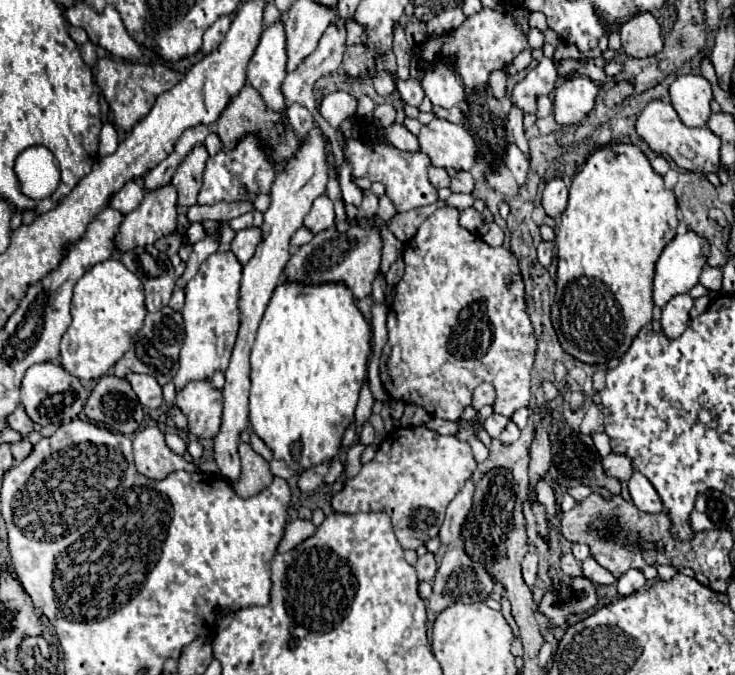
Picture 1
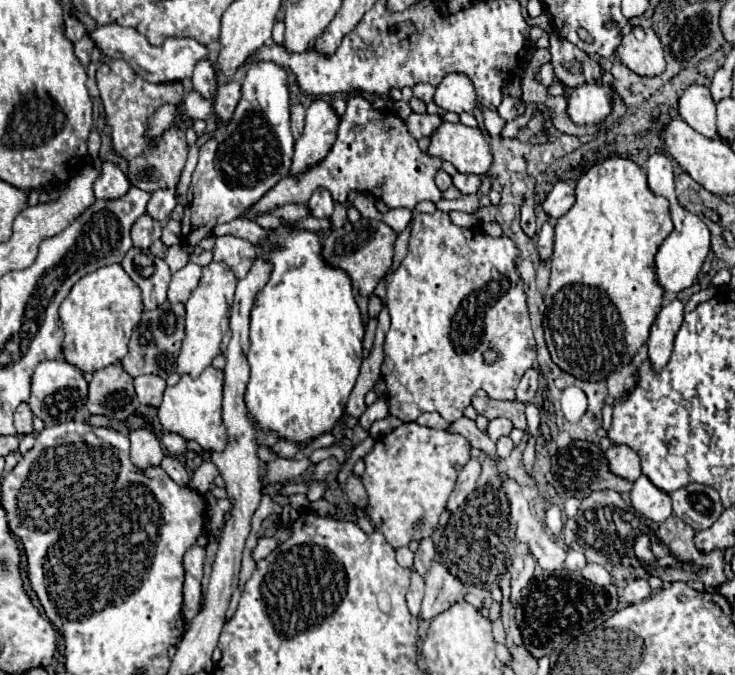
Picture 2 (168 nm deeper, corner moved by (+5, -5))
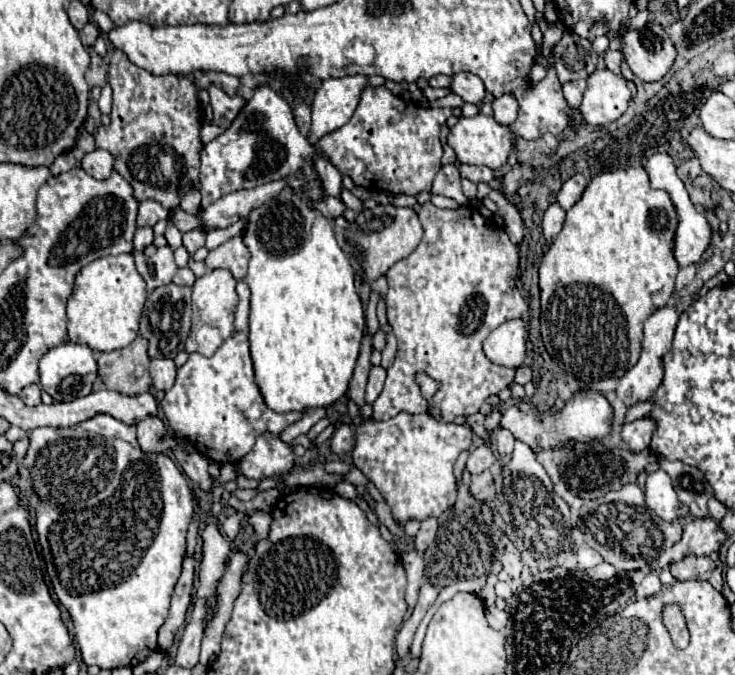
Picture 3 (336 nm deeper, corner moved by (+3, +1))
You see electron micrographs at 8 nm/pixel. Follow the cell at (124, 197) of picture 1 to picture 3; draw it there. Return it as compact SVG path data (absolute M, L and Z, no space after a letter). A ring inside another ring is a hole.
M96 149L82 159L82 169L98 181L104 181L114 171L114 155L104 149Z

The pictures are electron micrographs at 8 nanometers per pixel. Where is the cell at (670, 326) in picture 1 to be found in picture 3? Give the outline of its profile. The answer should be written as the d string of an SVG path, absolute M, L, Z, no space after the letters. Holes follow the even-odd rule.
M666 305L662 309L658 309L654 315L648 317L648 321L644 323L644 341L642 341L642 355L638 359L638 363L620 379L620 385L616 389L618 397L626 403L632 405L636 401L646 401L656 387L662 383L662 375L664 375L664 367L662 367L662 357L670 351L672 347L672 339L674 339L674 329L678 323L678 309L674 305Z

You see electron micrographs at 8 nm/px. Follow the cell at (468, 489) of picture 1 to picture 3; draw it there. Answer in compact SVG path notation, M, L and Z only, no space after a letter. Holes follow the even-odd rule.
M480 445L478 449L474 449L466 461L466 469L470 471L470 475L476 475L484 469L490 469L494 463L494 455L490 451L488 445Z

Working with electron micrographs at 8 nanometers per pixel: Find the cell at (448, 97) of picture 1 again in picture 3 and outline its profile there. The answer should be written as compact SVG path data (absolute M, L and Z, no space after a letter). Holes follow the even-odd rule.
M460 71L460 73L456 73L456 75L452 77L452 81L450 81L450 91L456 93L456 95L460 95L466 103L476 103L476 105L478 105L478 103L484 99L484 95L486 95L482 79L480 79L478 75L474 75L474 73L468 73L468 71Z

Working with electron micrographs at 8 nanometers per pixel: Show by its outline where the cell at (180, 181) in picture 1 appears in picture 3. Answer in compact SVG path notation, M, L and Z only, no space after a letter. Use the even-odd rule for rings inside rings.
M146 199L138 207L138 227L154 227L160 219L166 219L168 211L154 199Z

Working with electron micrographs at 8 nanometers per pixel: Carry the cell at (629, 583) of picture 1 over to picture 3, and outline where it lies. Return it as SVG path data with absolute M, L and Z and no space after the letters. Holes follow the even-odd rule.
M652 571L652 573L648 573L648 575L642 579L642 583L638 585L636 597L648 597L648 595L654 595L654 593L660 591L660 587L662 587L662 583L660 583L660 579L658 579L658 573Z

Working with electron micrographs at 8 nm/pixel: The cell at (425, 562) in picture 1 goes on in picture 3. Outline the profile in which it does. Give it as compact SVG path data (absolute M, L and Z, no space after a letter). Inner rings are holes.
M426 519L426 521L422 521L422 527L420 527L418 535L414 537L416 549L418 549L418 551L426 551L426 549L434 543L436 531L438 531L438 521L436 521L436 519Z

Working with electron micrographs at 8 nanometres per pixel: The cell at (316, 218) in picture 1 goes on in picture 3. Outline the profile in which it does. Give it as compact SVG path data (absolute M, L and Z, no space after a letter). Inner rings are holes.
M316 159L314 167L316 167L316 175L318 175L324 195L338 197L340 189L342 189L342 175L338 173L338 169L326 159Z

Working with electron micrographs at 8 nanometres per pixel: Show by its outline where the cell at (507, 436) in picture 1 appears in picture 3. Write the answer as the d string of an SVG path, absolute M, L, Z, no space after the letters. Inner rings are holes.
M498 427L496 431L494 431L494 435L496 435L496 447L498 447L498 451L500 451L500 455L504 457L504 455L510 455L512 451L514 451L514 435L510 433L510 431L506 431L506 429L502 429L502 427Z

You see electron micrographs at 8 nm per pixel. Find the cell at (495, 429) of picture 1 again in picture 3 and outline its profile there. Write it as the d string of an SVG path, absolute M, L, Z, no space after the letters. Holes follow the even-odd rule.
M582 391L570 403L566 403L556 415L546 413L544 417L536 413L528 401L518 401L508 409L502 409L500 427L508 429L516 439L522 439L524 443L528 443L532 451L538 451L538 449L554 449L570 441L594 441L610 433L610 423L612 423L610 403L596 391Z

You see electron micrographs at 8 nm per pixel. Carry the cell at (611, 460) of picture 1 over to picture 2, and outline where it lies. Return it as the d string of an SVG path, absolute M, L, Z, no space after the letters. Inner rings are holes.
M612 445L606 451L606 457L608 457L612 473L616 473L628 481L636 481L642 475L640 457L634 449L628 449L628 445Z

